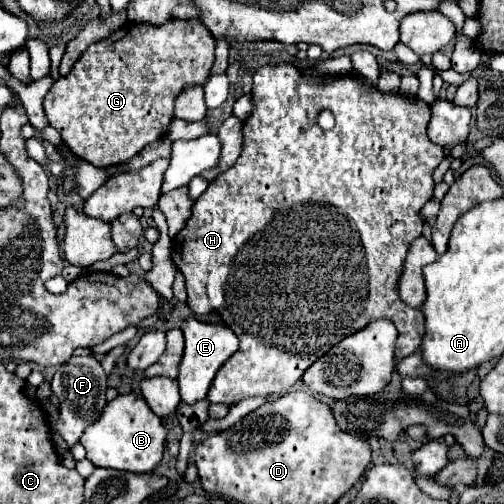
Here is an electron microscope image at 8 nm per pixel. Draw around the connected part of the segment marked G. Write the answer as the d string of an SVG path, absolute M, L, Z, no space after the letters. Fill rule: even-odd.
M173 18L173 20L169 20L169 22L165 22L165 24L161 24L161 26L153 26L153 24L147 24L147 22L129 22L129 24L125 24L123 28L119 28L117 32L113 32L111 36L107 36L107 38L99 40L99 42L93 42L93 44L83 52L83 56L73 64L71 72L69 72L67 76L57 78L57 82L55 82L53 88L47 92L45 102L43 102L43 106L45 106L45 116L47 116L49 124L61 134L63 144L65 144L75 156L79 156L81 160L85 160L85 162L89 162L89 164L100 168L109 168L109 166L123 164L123 162L131 160L135 154L139 154L143 146L147 146L149 142L159 140L159 138L165 136L167 124L169 124L171 118L173 118L173 102L175 102L177 94L179 94L185 86L205 84L205 82L207 82L209 70L211 70L213 60L215 60L213 50L215 50L215 38L211 36L211 32L209 32L209 30L201 24L201 20L197 20L197 18L193 18L193 20L177 20L177 18Z

